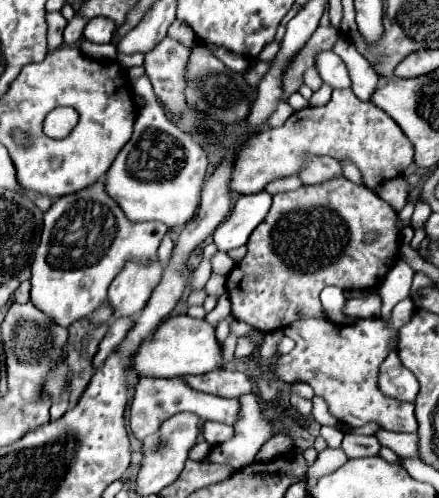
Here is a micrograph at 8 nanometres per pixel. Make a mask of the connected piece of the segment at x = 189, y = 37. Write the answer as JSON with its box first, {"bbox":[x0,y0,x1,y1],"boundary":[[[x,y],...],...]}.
{"bbox":[168,19,196,47],"boundary":[[[178,19],[168,27],[168,37],[172,37],[172,39],[184,43],[186,47],[192,47],[192,45],[196,43],[194,31],[192,31],[186,23],[182,23],[182,21],[178,21]]]}

